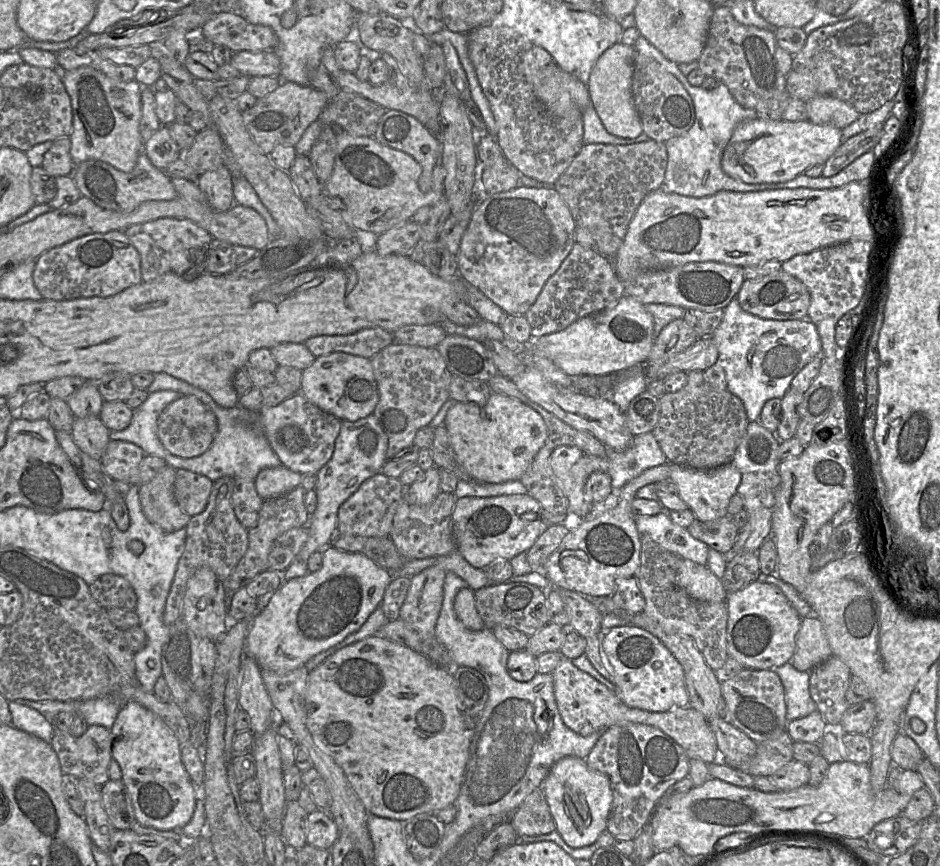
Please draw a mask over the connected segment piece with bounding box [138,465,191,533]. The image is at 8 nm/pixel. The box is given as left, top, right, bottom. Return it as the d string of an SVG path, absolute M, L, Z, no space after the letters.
M162 468L149 482L138 486L138 496L146 519L165 533L186 528L190 516L184 513L174 498L176 469Z

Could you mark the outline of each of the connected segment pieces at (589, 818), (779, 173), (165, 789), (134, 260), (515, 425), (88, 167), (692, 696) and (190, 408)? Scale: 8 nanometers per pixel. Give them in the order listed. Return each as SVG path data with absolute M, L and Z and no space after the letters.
M567 756L558 760L542 784L556 830L567 845L573 848L596 842L607 828L613 801L609 777L588 767L585 759Z
M756 117L735 127L723 151L721 167L728 176L748 184L787 182L815 164L824 164L842 142L842 129L833 126Z
M136 702L124 704L110 729L111 755L120 766L121 781L127 788L135 820L157 830L181 830L192 818L196 801L202 799L181 760L181 745L170 728L154 713Z
M125 231L88 234L52 248L35 262L33 282L42 299L110 297L142 282L141 258Z
M493 392L484 403L454 402L444 426L456 458L472 481L499 484L519 480L547 439L542 416L520 400Z
M142 151L137 159L134 169L129 172L122 172L112 165L96 159L89 159L77 164L73 170L72 177L82 196L89 198L96 205L103 209L129 213L141 203L149 200L173 200L178 193L171 183L171 178L164 170L155 167L147 155Z
M611 596L587 598L594 603L603 615L617 613L626 622L635 624L656 636L672 652L683 668L685 685L689 696L689 706L702 713L706 720L711 717L725 717L726 704L722 695L722 683L718 680L716 672L707 665L692 637L688 635L667 634L656 620L648 617L643 612L639 614L628 614L624 610L620 610L613 602Z
M183 395L170 403L158 417L158 438L172 455L192 458L203 454L212 444L218 431L216 415L199 399Z

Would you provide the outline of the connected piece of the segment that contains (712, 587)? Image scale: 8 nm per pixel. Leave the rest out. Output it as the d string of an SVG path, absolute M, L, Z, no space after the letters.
M681 558L676 570L677 584L693 599L706 602L726 602L728 593L721 579L707 565Z

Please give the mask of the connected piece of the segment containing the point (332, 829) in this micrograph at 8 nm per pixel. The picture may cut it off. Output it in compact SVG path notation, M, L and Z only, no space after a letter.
M315 810L307 815L307 843L321 849L331 849L339 837L338 827L328 811Z

